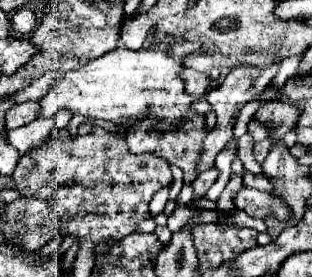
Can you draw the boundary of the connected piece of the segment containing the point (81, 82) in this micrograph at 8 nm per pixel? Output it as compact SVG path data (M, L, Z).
M182 43L170 49L164 49L164 45L152 45L142 51L118 47L110 53L104 53L102 57L90 59L76 69L66 71L64 79L54 81L52 89L38 99L38 117L54 117L56 111L64 107L74 115L82 115L96 123L120 123L126 117L138 115L178 119L190 111L190 105L194 101L202 99L186 95L182 79L178 77L184 55L194 53L196 49L196 43Z

